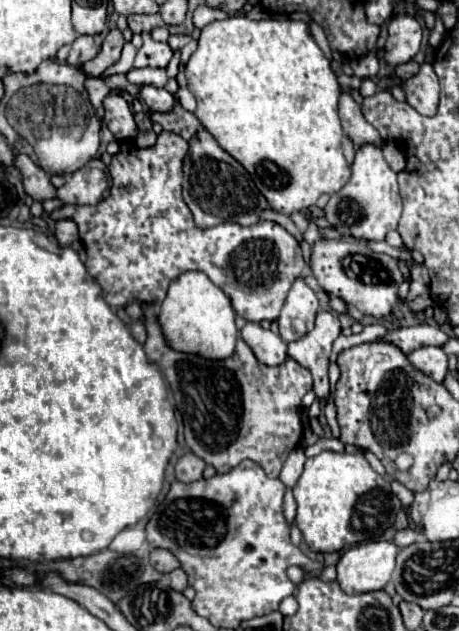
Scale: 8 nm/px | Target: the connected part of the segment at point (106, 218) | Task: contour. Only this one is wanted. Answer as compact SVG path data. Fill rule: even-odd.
M163 131L157 137L157 143L149 149L137 149L133 143L123 141L121 151L113 157L109 165L109 173L113 181L109 197L93 207L77 207L77 205L63 207L51 213L51 217L55 221L73 219L77 223L81 241L87 251L87 261L85 261L87 273L101 285L103 297L113 309L125 307L129 301L139 301L139 299L157 305L165 299L167 287L175 277L179 277L185 271L203 271L217 287L221 287L229 295L233 309L243 319L257 323L265 319L275 321L281 313L281 307L287 299L293 281L305 273L307 263L303 261L303 253L297 239L273 221L259 221L249 227L235 223L221 223L205 231L197 229L193 225L193 215L181 197L181 181L183 181L181 163L183 157L187 155L187 149L189 149L187 141L169 131Z

